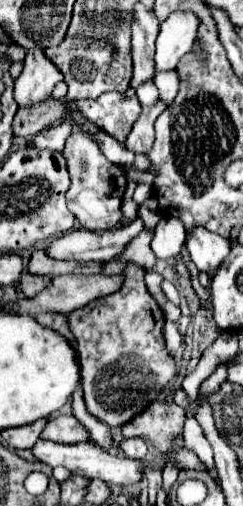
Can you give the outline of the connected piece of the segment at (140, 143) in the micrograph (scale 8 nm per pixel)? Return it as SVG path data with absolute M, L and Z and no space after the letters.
M162 101L150 105L150 107L142 107L138 121L134 123L130 135L124 141L126 149L130 149L132 153L148 153L152 149L152 145L154 145L154 121L164 109L166 109L166 105Z

